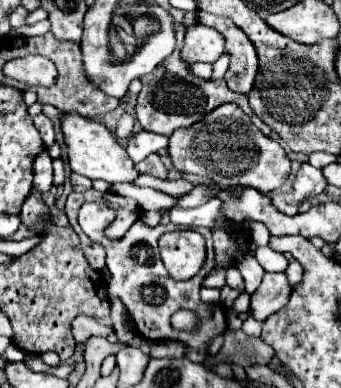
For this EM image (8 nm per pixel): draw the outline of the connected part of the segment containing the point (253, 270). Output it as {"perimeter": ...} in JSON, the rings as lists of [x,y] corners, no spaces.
{"perimeter":[[[244,254],[244,258],[238,258],[236,268],[240,270],[240,274],[242,274],[244,282],[246,282],[246,292],[252,294],[252,292],[260,286],[264,268],[262,268],[262,266],[256,262],[256,258],[250,256],[250,254]]]}

